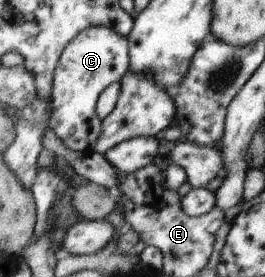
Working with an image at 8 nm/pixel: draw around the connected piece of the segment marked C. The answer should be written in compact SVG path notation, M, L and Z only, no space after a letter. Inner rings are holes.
M93 26L72 39L58 60L51 94L54 113L50 116L50 128L72 150L87 155L95 152L96 143L103 134L103 120L100 120L96 106L103 92L127 75L131 66L130 50L129 38L115 28Z

